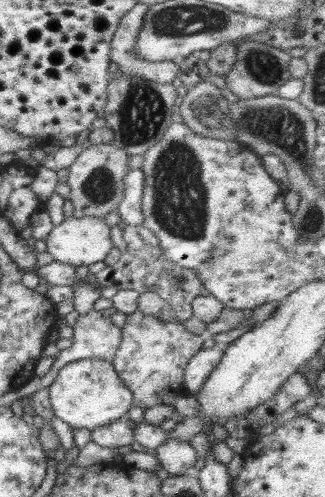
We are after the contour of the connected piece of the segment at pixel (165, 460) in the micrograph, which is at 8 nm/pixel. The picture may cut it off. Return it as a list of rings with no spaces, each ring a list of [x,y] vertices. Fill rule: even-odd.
[[[167,438],[157,449],[153,451],[161,468],[165,468],[170,475],[182,476],[188,468],[194,466],[197,460],[196,449],[188,441]]]

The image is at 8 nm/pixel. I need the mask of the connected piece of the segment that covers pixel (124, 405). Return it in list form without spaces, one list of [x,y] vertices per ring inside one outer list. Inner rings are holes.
[[[82,358],[68,362],[57,372],[49,389],[49,400],[54,414],[73,429],[94,430],[98,426],[108,426],[116,420],[128,420],[128,411],[133,406],[132,392],[119,378],[109,360]]]

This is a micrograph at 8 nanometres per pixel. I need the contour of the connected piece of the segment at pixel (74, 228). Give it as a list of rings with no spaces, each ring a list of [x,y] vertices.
[[[74,215],[64,219],[60,224],[54,225],[48,237],[45,238],[48,253],[54,257],[56,262],[70,264],[71,266],[90,266],[102,262],[112,249],[110,226],[104,219],[85,216],[76,218]]]

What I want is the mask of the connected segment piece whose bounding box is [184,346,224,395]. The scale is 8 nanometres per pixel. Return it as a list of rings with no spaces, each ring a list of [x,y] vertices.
[[[214,346],[211,348],[200,349],[188,362],[185,372],[185,386],[188,393],[196,395],[209,380],[214,372],[214,368],[218,367],[218,362],[224,356],[224,348]]]

